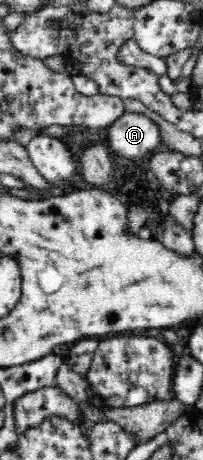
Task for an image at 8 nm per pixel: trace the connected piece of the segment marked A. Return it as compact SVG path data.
M124 112L108 129L108 140L113 155L142 158L154 152L161 142L158 125L141 112Z

